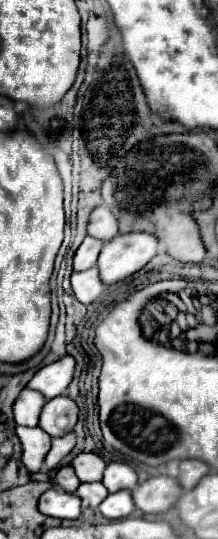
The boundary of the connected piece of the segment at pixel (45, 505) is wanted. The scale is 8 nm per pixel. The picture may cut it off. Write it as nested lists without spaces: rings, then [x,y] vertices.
[[[51,488],[39,498],[39,512],[53,518],[77,520],[81,514],[81,498],[59,488]]]

